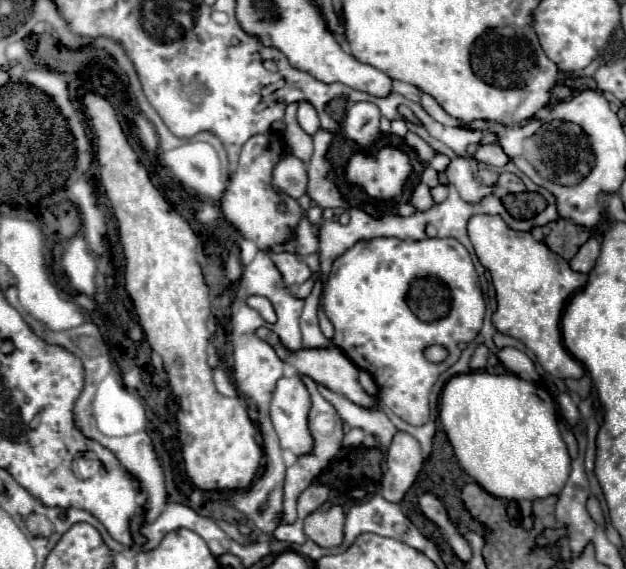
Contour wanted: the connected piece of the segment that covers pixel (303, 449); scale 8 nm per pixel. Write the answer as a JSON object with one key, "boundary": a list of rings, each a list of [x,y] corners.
{"boundary":[[[284,376],[278,380],[271,400],[271,422],[281,446],[295,456],[307,454],[313,448],[307,428],[309,406],[310,396],[300,376]]]}

